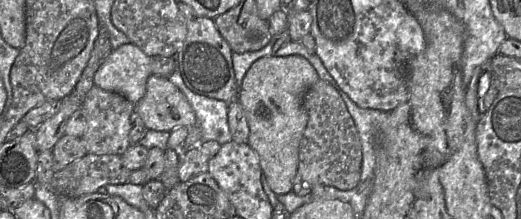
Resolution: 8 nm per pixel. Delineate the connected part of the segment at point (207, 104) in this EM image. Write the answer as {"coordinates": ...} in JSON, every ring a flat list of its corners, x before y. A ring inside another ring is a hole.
{"coordinates":[[177,69,168,79,179,88,193,108,201,131,201,142,216,141,223,145,232,140,228,125,229,103,194,93,186,87]]}

